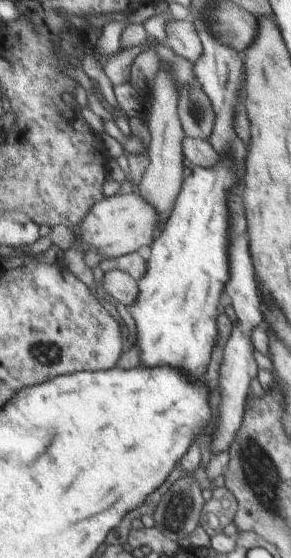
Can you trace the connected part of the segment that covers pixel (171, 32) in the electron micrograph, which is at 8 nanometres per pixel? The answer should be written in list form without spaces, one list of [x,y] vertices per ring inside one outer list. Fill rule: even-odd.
[[[171,17],[164,24],[165,43],[177,54],[194,62],[203,53],[196,28],[191,18],[175,20]]]

